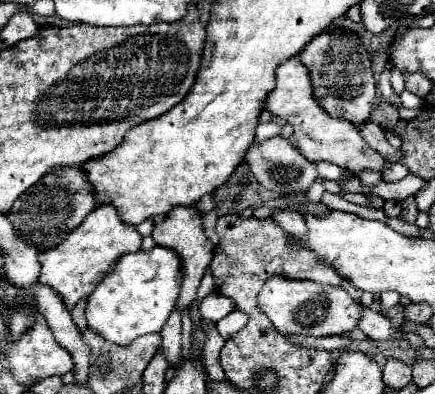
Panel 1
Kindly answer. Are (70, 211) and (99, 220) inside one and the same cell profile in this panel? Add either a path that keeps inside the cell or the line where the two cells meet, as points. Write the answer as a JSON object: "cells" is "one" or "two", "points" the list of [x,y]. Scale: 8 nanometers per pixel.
{"cells":"two","points":[[66,239],[100,204]]}

